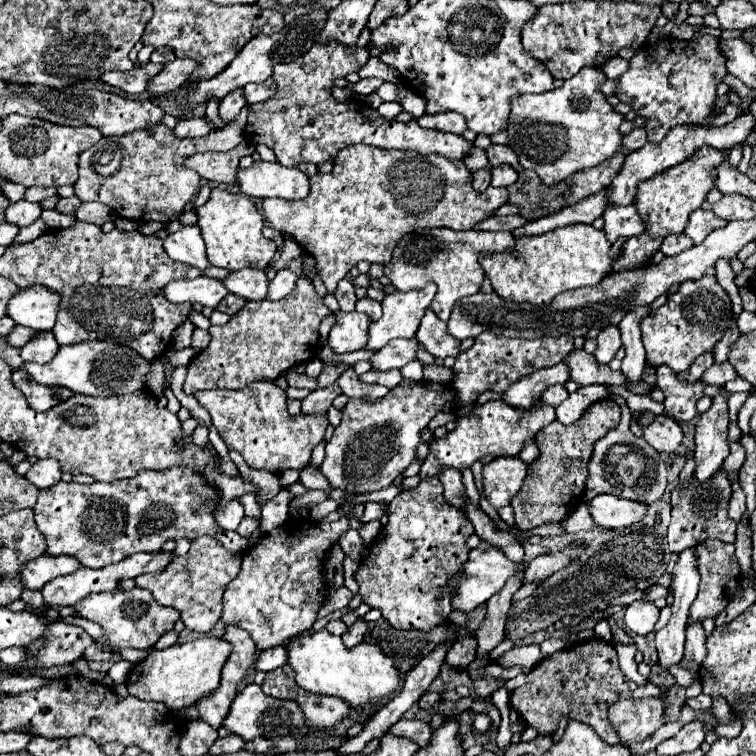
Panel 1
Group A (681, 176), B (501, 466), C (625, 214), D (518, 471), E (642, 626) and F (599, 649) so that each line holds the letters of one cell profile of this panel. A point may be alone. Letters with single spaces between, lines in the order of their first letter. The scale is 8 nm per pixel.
A
B D
C
E
F

